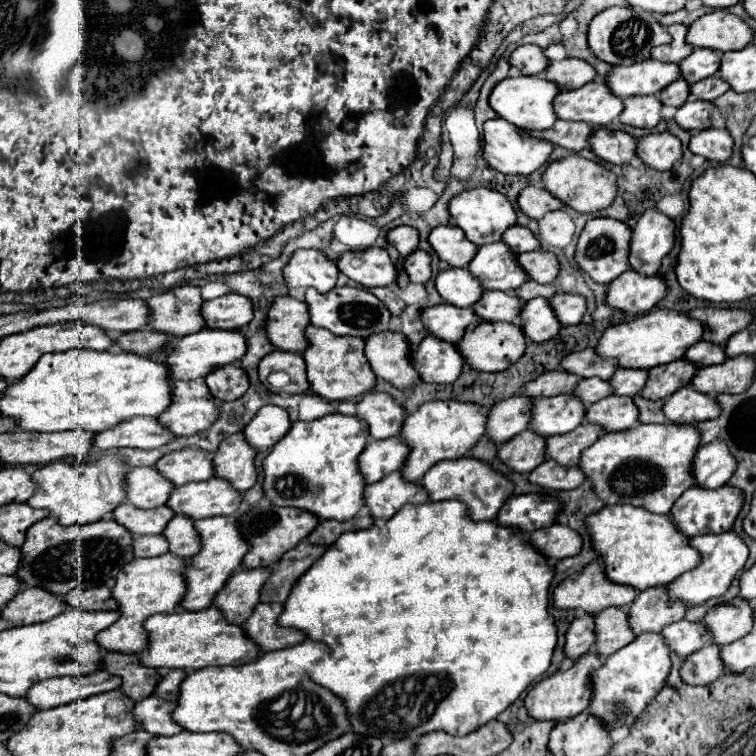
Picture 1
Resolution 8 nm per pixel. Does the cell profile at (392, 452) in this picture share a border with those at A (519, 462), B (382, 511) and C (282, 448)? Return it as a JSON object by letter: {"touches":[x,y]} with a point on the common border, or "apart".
{"A":"apart","B":{"touches":[384,476]},"C":{"touches":[358,462]}}

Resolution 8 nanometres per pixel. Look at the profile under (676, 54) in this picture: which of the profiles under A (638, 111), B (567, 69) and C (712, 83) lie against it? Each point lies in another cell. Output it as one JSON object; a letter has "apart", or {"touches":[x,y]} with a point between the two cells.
{"A":"apart","B":"apart","C":"apart"}

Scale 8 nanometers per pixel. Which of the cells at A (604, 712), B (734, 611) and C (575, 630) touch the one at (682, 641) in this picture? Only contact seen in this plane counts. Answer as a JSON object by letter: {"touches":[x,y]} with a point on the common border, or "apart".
{"A":{"touches":[666,642]},"B":{"touches":[708,630]},"C":"apart"}

